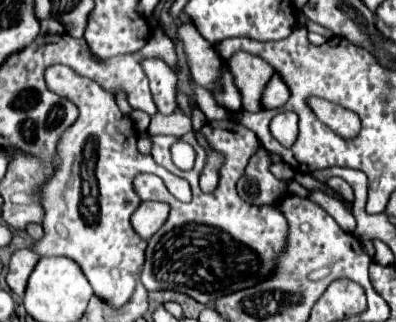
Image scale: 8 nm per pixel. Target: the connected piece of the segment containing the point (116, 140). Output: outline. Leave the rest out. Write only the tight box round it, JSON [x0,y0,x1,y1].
[32,64,192,306]

